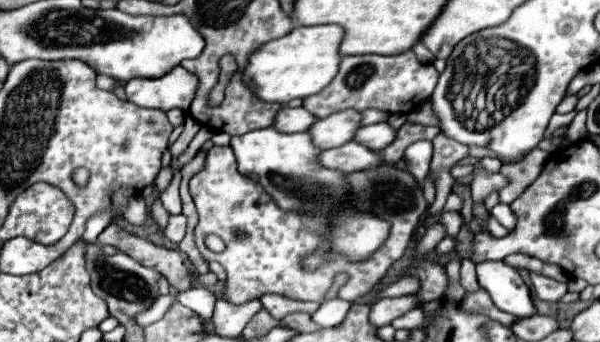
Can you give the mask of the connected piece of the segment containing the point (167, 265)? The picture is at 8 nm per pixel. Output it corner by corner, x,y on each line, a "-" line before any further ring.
108,225
98,235
98,243
100,245
112,245
118,251
126,253
128,257
132,257
134,261
142,263
144,267
150,267
150,269
166,275
168,283
178,291
188,291
194,287
192,273
184,265
180,251
158,247
158,245
154,245
142,237
136,237
136,235
122,231
116,225

